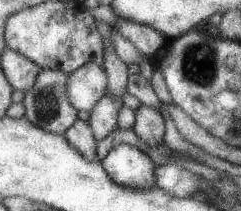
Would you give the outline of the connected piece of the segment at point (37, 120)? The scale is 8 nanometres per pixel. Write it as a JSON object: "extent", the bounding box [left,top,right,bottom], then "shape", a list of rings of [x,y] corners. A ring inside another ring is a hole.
{"extent":[24,69,78,134],"shape":[[[40,69],[33,87],[24,92],[25,117],[41,129],[64,134],[75,121],[78,110],[67,95],[69,73],[59,69]]]}

